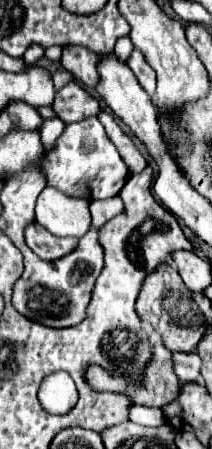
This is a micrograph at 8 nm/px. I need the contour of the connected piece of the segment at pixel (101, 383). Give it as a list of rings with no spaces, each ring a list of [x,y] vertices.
[[[91,365],[87,371],[87,381],[93,389],[97,391],[121,391],[123,389],[123,379],[113,379],[109,377],[107,371],[103,371],[99,365]]]

